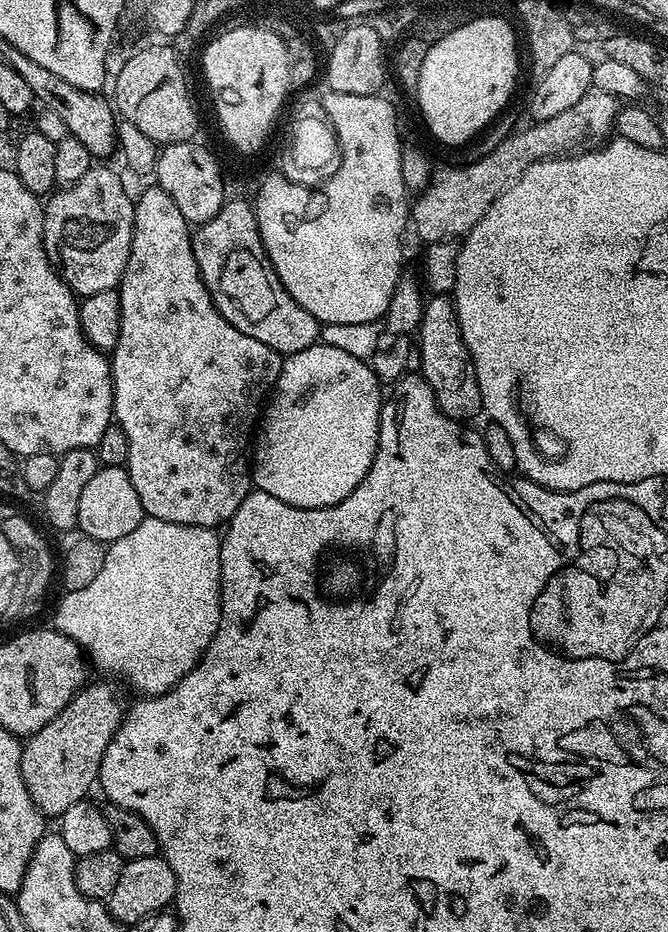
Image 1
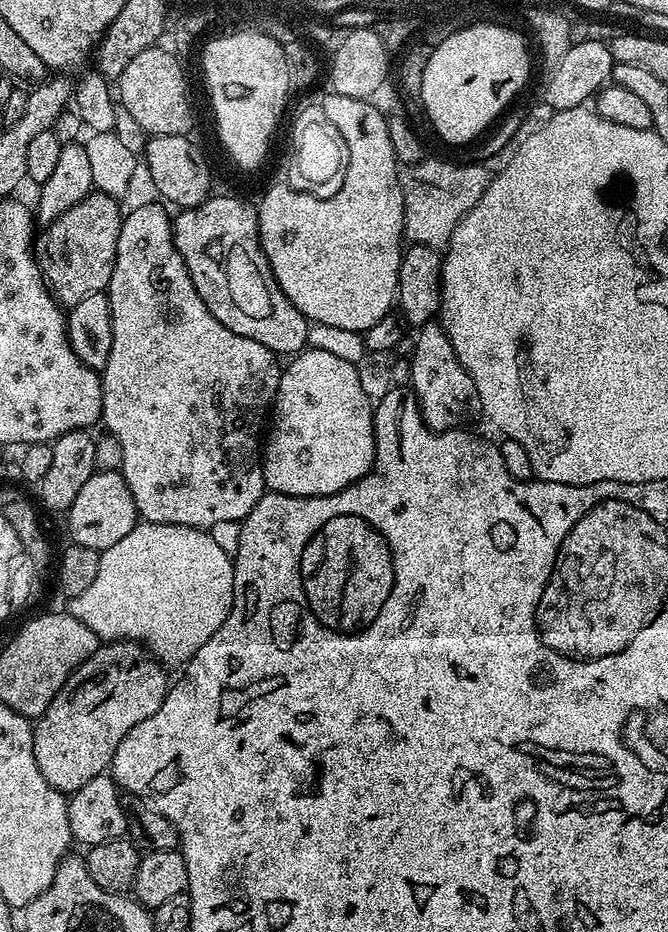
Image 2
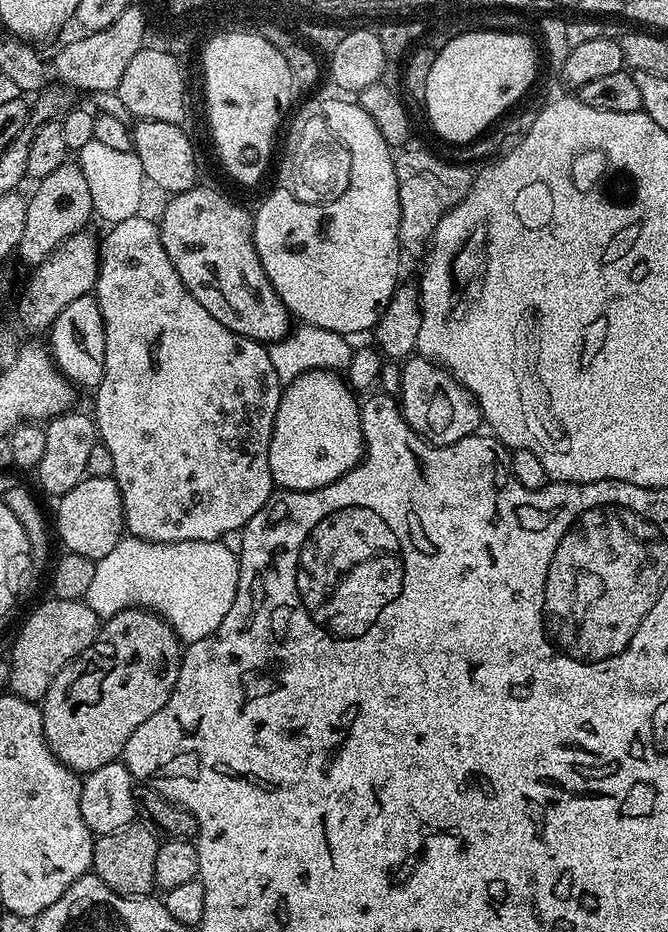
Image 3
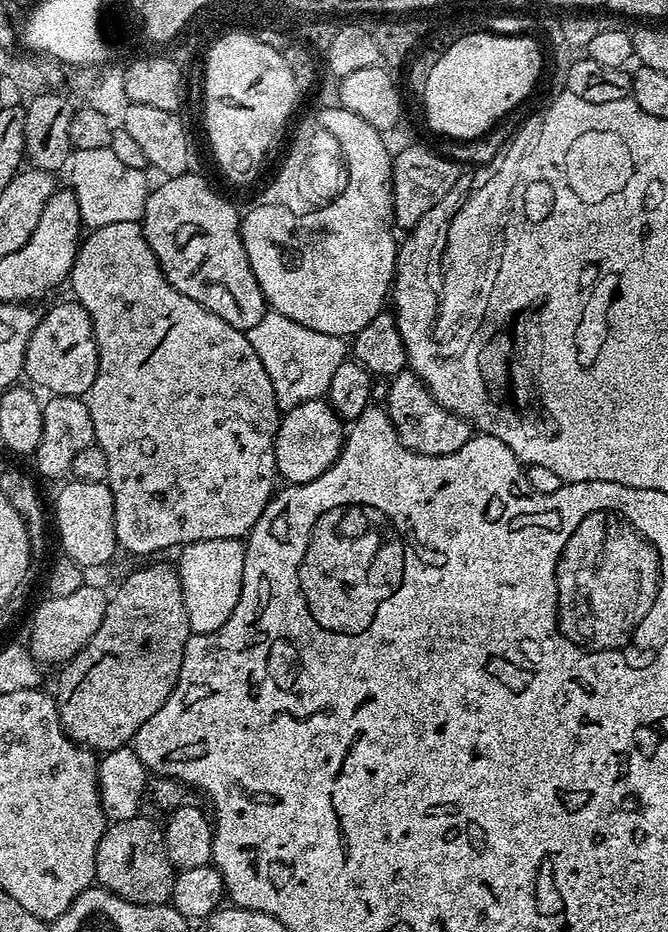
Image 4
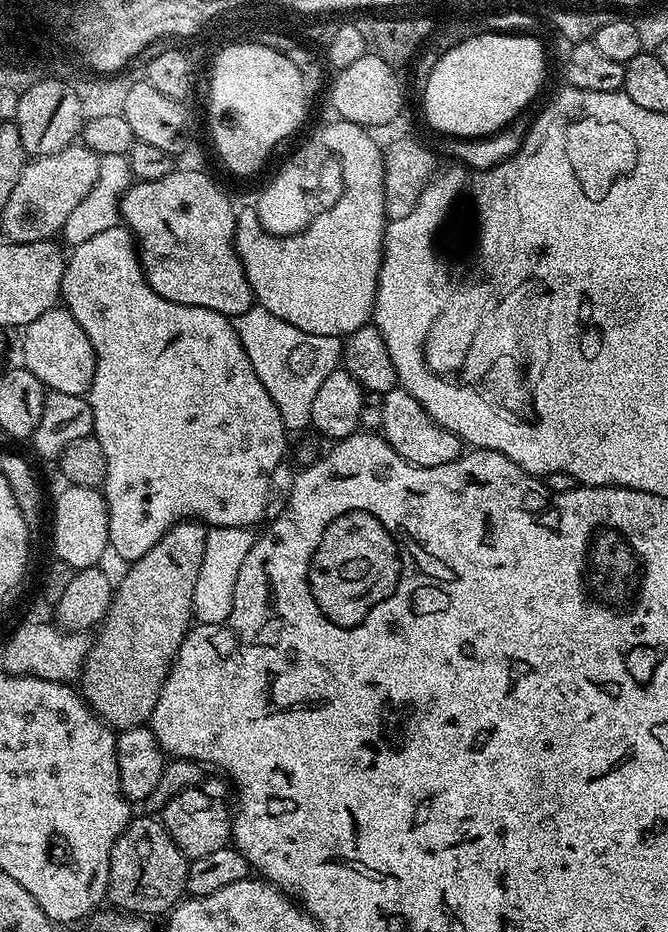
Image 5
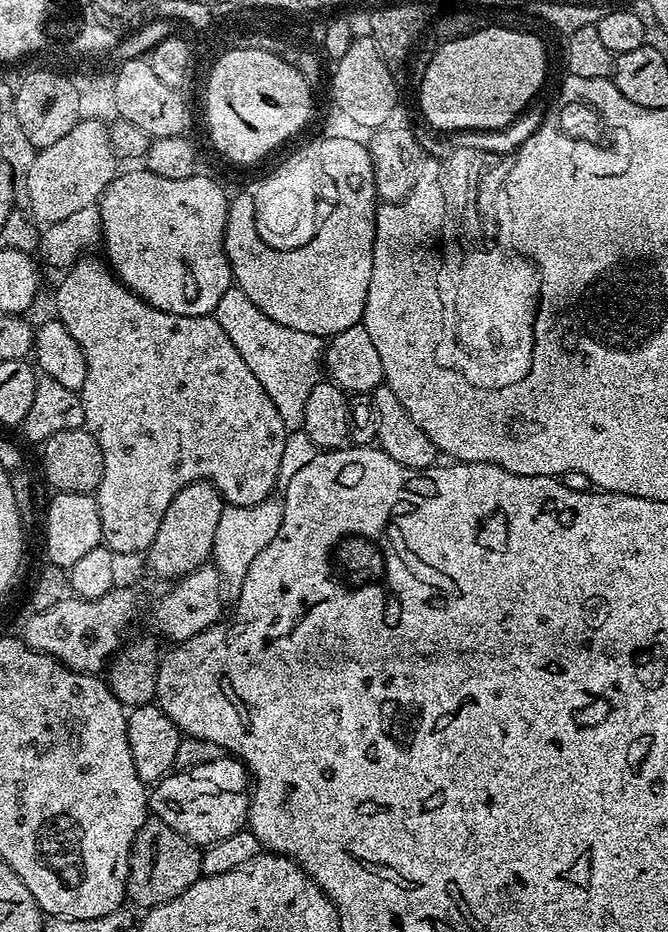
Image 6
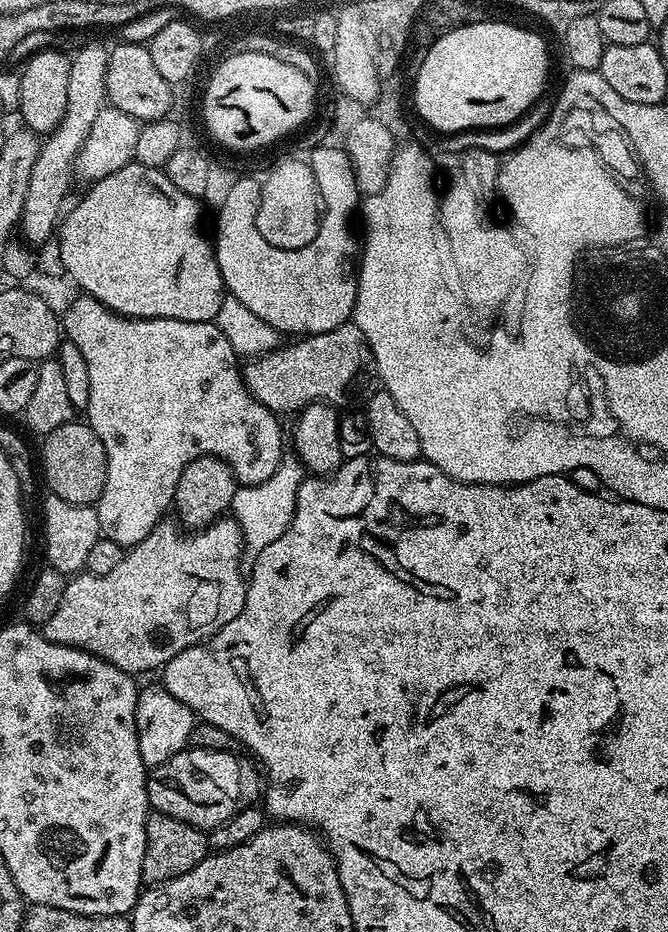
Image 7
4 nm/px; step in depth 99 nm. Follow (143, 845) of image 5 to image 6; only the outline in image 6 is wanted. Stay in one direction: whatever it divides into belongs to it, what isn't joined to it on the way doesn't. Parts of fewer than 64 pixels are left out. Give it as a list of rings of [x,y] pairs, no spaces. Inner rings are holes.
[[[149,815],[138,830],[130,850],[127,899],[133,900],[140,910],[147,910],[178,898],[182,890],[190,890],[190,886],[200,879],[200,854],[201,849],[182,838],[178,830],[170,830],[166,822]]]

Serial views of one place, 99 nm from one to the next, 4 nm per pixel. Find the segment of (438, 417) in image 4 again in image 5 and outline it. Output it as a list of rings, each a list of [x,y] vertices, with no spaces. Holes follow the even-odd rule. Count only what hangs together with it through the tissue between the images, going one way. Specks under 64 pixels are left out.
[[[399,386],[391,388],[384,393],[382,402],[382,422],[379,431],[384,440],[406,462],[410,462],[419,468],[430,466],[446,466],[446,462],[454,462],[462,454],[462,442],[450,430],[443,428],[410,394]]]

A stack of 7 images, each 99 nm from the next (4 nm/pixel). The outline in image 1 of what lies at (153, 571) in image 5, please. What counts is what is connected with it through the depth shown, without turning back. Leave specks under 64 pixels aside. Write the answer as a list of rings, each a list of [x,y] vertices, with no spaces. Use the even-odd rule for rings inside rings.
[[[85,683],[76,697],[42,730],[23,741],[20,750],[22,782],[45,817],[59,818],[74,802],[85,799],[97,783],[106,746],[120,729],[126,711],[112,684]]]

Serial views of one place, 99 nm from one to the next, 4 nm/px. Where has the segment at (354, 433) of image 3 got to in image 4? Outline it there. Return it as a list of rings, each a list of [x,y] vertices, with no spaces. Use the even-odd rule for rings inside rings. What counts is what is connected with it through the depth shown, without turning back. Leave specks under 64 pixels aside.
[[[327,399],[307,400],[298,406],[287,409],[281,415],[280,428],[276,432],[276,470],[281,481],[288,484],[305,484],[314,478],[318,478],[338,458],[338,454],[344,449],[346,439],[346,424]]]

